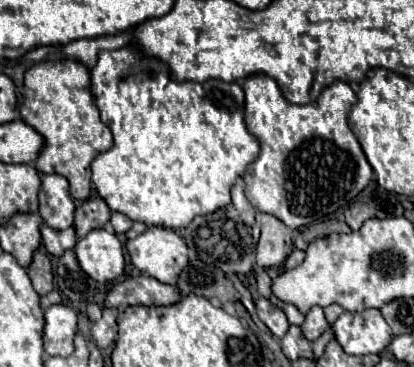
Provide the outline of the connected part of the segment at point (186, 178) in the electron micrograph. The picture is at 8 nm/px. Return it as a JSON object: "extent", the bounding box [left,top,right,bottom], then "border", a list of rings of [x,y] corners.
{"extent":[90,46,260,230],"border":[[[124,46],[118,50],[100,50],[96,64],[90,70],[90,76],[92,76],[92,94],[96,100],[96,108],[100,112],[100,118],[102,118],[102,122],[108,122],[108,128],[114,134],[114,146],[110,150],[106,150],[104,154],[96,156],[90,166],[92,168],[92,182],[112,212],[126,214],[130,220],[144,222],[146,226],[162,226],[162,228],[178,230],[178,228],[188,226],[194,216],[206,216],[206,214],[212,214],[212,212],[230,204],[230,188],[234,186],[236,178],[244,175],[246,166],[252,160],[256,160],[256,156],[260,152],[260,144],[258,144],[256,136],[250,134],[250,130],[246,128],[246,122],[244,122],[244,92],[238,82],[224,82],[224,80],[176,82],[170,78],[168,64],[164,64],[158,58],[144,56],[138,46]]]}

